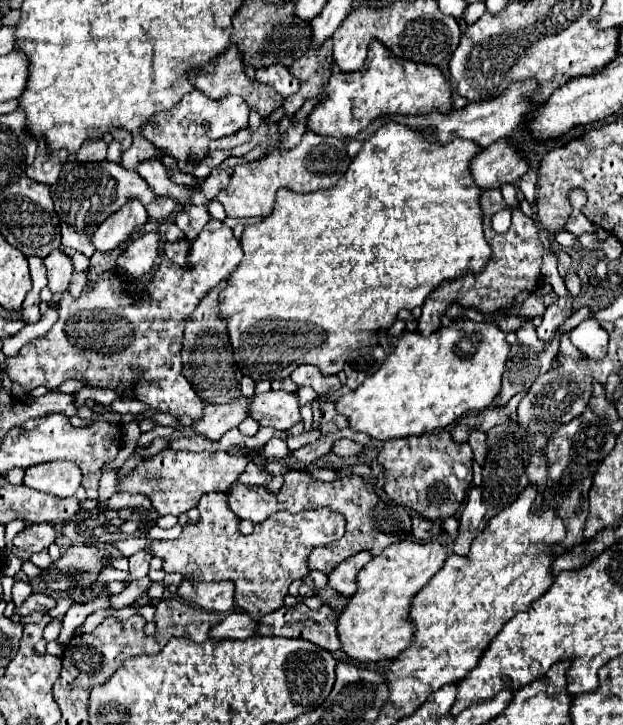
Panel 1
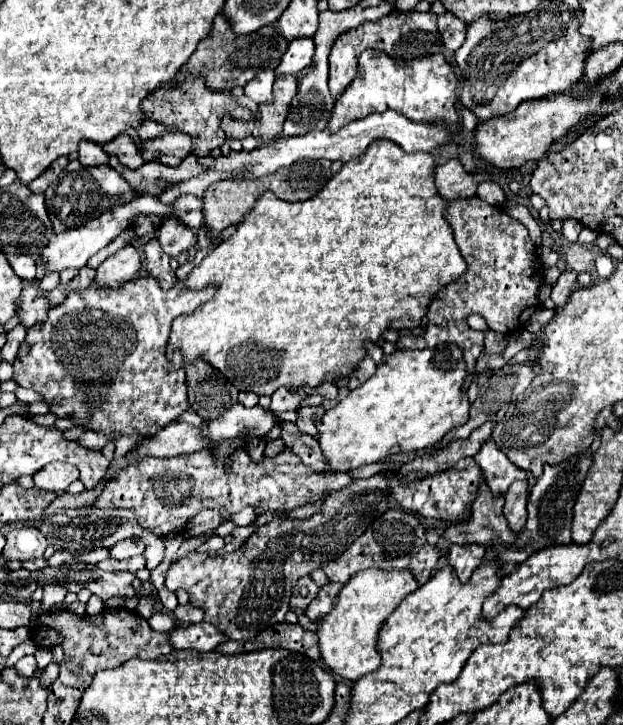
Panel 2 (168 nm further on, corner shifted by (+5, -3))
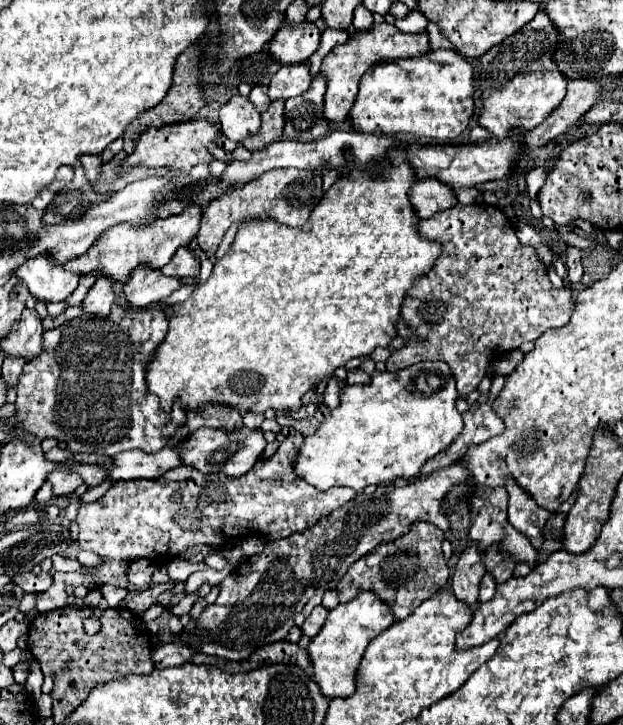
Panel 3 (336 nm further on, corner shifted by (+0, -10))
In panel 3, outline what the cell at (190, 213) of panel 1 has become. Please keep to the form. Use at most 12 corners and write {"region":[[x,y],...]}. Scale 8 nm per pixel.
{"region":[[187,246],[173,254],[161,268],[177,278],[199,274],[195,252]]}

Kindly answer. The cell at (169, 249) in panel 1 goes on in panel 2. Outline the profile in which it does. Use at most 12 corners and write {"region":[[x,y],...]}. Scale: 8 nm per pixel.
{"region":[[158,239],[144,247],[148,275],[158,279],[164,291],[176,285],[170,257]]}

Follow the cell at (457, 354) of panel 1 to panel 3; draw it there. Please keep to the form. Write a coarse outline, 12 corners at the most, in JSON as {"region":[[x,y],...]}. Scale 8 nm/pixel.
{"region":[[445,362],[375,372],[305,438],[329,490],[415,478],[461,434]]}

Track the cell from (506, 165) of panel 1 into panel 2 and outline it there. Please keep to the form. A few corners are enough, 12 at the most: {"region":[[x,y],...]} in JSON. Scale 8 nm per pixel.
{"region":[[460,159],[436,165],[434,183],[446,201],[476,195],[486,173],[468,175]]}

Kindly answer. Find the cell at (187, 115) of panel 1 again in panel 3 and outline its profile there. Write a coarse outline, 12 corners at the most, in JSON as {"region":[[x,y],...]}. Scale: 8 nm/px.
{"region":[[241,94],[219,110],[221,130],[243,142],[259,130],[259,112]]}

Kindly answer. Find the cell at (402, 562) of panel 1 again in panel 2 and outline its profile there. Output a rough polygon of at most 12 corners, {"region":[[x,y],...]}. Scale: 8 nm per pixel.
{"region":[[358,571],[318,625],[320,657],[356,681],[380,665],[410,571]]}

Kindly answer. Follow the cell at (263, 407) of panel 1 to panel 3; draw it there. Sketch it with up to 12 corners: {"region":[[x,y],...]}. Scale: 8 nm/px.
{"region":[[199,428],[181,460],[241,476],[265,450],[261,428]]}

